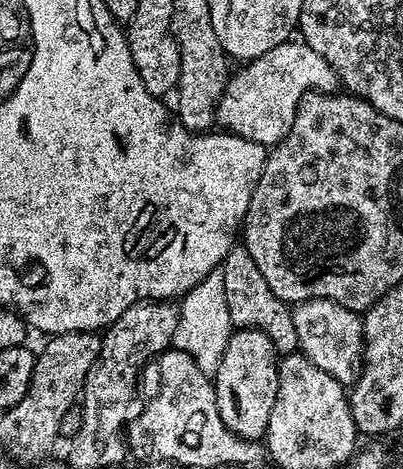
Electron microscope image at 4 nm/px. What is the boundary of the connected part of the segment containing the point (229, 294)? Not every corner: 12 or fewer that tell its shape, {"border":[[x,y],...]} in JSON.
{"border":[[242,244],[223,260],[233,327],[297,353],[289,303],[274,296]]}

